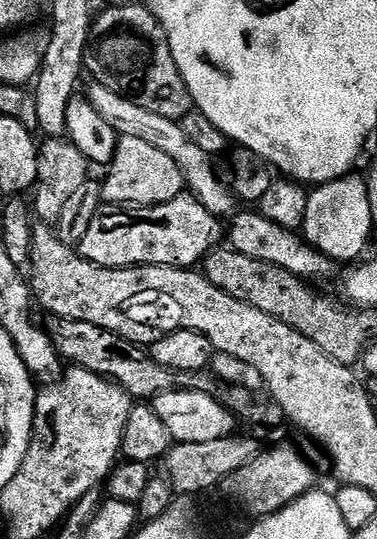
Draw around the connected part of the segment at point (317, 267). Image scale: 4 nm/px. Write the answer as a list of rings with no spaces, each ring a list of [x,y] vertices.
[[[236,212],[231,218],[231,225],[227,227],[227,239],[230,239],[230,248],[243,256],[253,260],[263,261],[265,264],[279,265],[288,272],[295,273],[304,279],[329,279],[339,270],[338,264],[320,251],[316,251],[305,242],[304,238],[294,231],[289,231],[283,226],[275,225],[262,217],[260,212]]]

